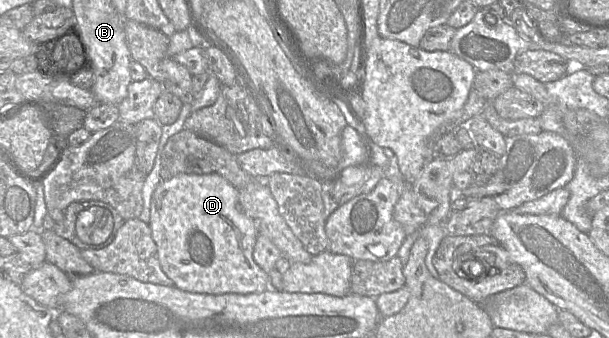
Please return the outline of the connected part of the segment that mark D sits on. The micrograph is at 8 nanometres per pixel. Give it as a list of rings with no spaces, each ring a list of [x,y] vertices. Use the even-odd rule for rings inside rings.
[[[182,173],[162,180],[152,195],[149,225],[162,270],[177,288],[209,294],[261,293],[270,289],[269,274],[253,258],[257,226],[239,208],[239,190],[220,174]]]

